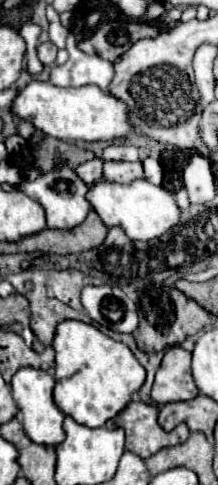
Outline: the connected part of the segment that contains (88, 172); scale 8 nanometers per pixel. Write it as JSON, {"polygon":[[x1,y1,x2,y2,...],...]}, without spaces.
{"polygon":[[91,159,91,161,83,163,83,165,79,165,75,169,75,173,85,185,91,187,93,183,97,183,101,179,101,159]]}

